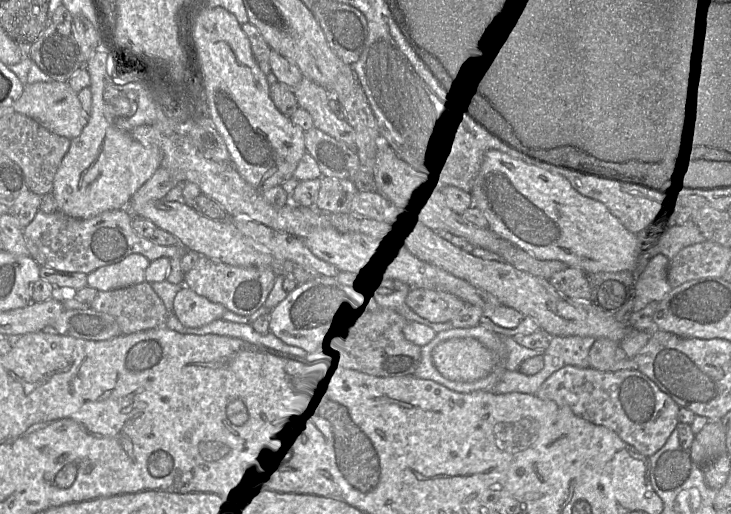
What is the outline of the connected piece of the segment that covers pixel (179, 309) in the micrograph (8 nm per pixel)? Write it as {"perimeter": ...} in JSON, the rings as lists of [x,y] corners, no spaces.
{"perimeter":[[[183,286],[174,298],[172,311],[185,327],[199,328],[221,319],[226,310],[222,304],[211,302]]]}

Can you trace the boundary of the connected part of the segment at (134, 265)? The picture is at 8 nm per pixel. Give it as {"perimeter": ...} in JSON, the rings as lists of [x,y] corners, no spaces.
{"perimeter":[[[130,254],[122,261],[99,267],[87,274],[87,286],[97,291],[108,291],[145,282],[145,271],[150,261],[142,254]]]}

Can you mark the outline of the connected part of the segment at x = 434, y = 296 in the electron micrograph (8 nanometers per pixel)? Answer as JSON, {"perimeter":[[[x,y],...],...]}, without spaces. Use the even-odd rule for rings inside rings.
{"perimeter":[[[427,289],[413,290],[405,302],[415,313],[433,323],[450,322],[466,305],[471,305],[452,293]]]}

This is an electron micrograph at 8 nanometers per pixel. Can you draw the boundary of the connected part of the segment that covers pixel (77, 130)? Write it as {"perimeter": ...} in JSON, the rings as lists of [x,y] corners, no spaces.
{"perimeter":[[[53,80],[51,82],[36,82],[26,84],[20,98],[13,104],[15,113],[24,114],[48,131],[69,139],[78,137],[86,126],[89,115],[83,110],[78,93],[68,82]]]}

